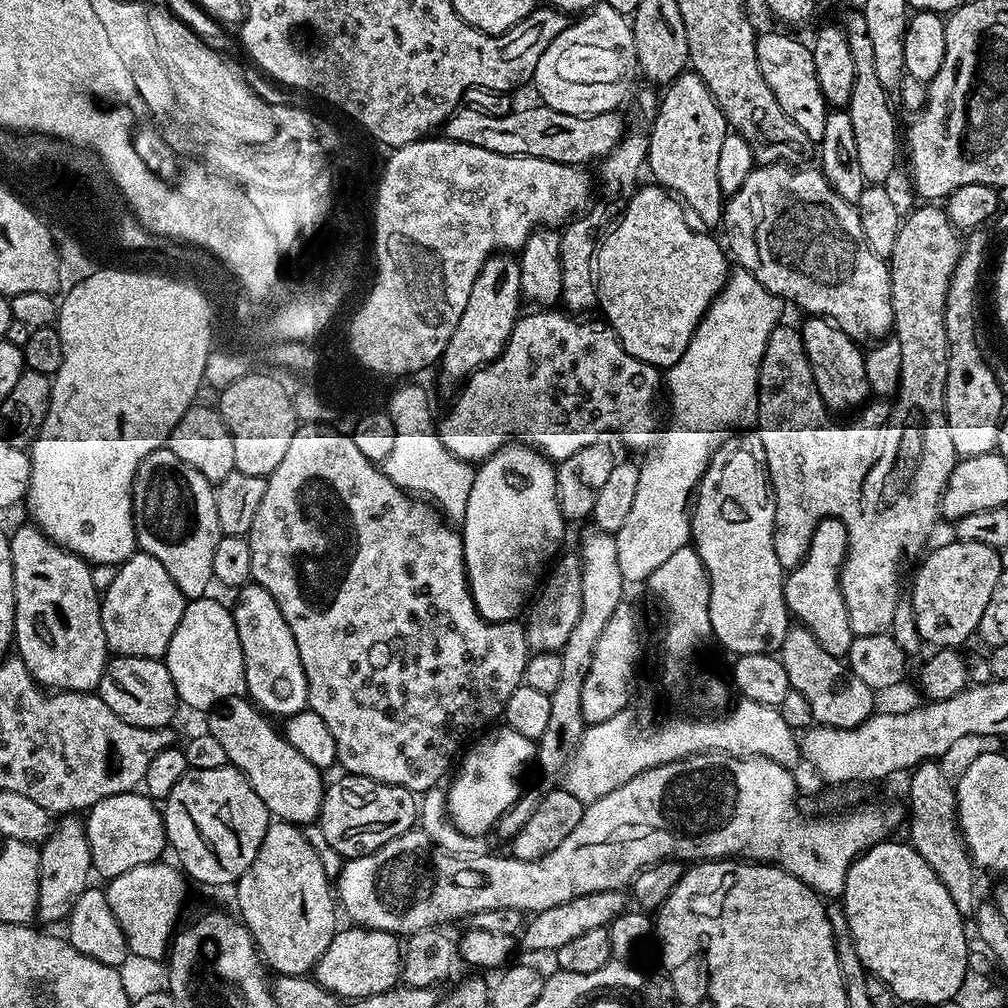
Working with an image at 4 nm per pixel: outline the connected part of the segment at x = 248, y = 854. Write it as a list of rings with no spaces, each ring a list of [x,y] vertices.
[[[231,766],[218,770],[189,768],[162,802],[162,815],[164,835],[171,851],[176,851],[179,867],[189,881],[200,884],[235,885],[254,862],[270,823],[262,798],[254,794],[254,786]]]

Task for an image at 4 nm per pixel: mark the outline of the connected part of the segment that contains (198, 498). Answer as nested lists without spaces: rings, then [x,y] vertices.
[[[166,446],[146,454],[132,483],[132,517],[139,551],[162,562],[166,574],[174,578],[174,586],[182,590],[184,597],[189,601],[196,600],[209,591],[208,587],[213,587],[214,549],[222,535],[218,526],[218,502],[214,485],[202,478],[202,474],[198,474],[194,466],[186,466],[186,462],[182,462],[182,458],[178,458],[178,454],[174,454]]]

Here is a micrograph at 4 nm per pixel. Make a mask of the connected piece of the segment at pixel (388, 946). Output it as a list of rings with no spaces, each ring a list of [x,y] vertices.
[[[359,926],[341,927],[336,937],[326,946],[326,954],[318,958],[314,969],[314,978],[328,992],[343,998],[345,1001],[361,1000],[374,994],[382,994],[382,990],[397,987],[402,980],[402,944],[394,932],[383,932],[373,928]]]

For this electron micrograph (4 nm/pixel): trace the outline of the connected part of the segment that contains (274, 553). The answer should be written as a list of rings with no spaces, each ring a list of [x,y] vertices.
[[[297,427],[282,462],[278,462],[278,467],[266,477],[266,494],[258,506],[254,526],[250,526],[246,537],[250,546],[252,580],[270,590],[270,598],[278,602],[278,610],[282,610],[282,618],[286,626],[290,626],[290,634],[294,634],[308,683],[308,708],[318,714],[318,718],[326,722],[330,734],[334,734],[339,767],[344,767],[345,773],[354,776],[365,776],[383,784],[402,786],[411,792],[423,794],[437,787],[444,775],[449,775],[454,761],[465,747],[464,739],[467,736],[475,737],[503,717],[510,694],[514,694],[524,678],[524,668],[530,659],[528,639],[523,623],[516,620],[485,620],[474,606],[474,598],[468,589],[468,571],[464,565],[463,535],[457,529],[455,532],[452,529],[455,527],[431,503],[409,496],[394,486],[386,473],[358,451],[351,435],[344,433],[343,436],[340,432],[331,432],[324,427]]]

